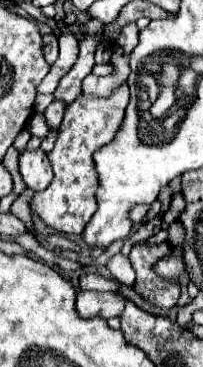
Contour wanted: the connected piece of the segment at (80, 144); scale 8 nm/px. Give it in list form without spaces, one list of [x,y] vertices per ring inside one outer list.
[[[124,81],[124,85],[120,85],[120,89],[112,93],[112,97],[84,97],[82,93],[72,105],[66,107],[58,141],[54,149],[48,153],[50,163],[54,165],[54,179],[44,191],[36,191],[30,201],[32,213],[36,213],[54,231],[66,235],[80,235],[90,217],[96,213],[96,189],[100,183],[94,153],[96,149],[102,149],[104,145],[114,141],[124,121],[124,109],[128,105],[128,99],[128,83]]]

